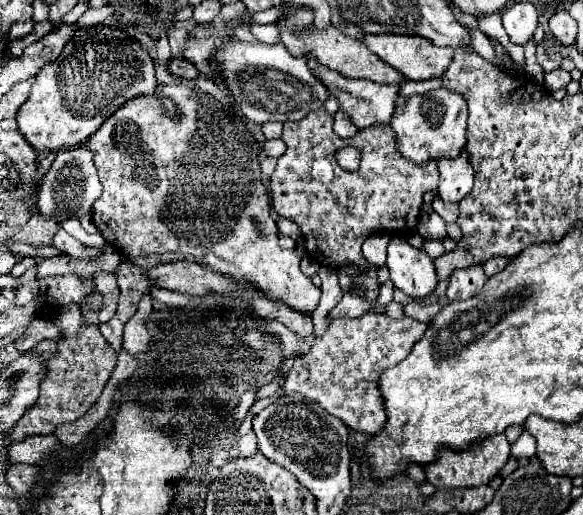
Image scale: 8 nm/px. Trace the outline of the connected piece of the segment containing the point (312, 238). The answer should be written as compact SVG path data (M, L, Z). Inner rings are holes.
M324 108L310 112L300 122L286 122L284 130L282 130L282 142L286 144L286 152L278 158L278 166L270 178L270 198L272 198L274 210L278 212L278 216L288 218L298 224L310 258L318 260L320 264L324 264L328 268L338 268L346 262L368 268L368 274L358 278L354 282L354 286L366 290L364 294L358 294L358 296L362 296L366 300L376 300L376 296L378 296L376 266L372 266L364 260L362 242L374 230L402 232L402 234L414 232L418 218L420 218L424 192L436 190L436 180L438 180L436 168L438 166L436 164L418 166L418 164L412 164L410 160L402 160L402 156L396 152L396 148L392 148L392 128L386 124L364 128L352 138L336 136L332 130L332 116ZM342 146L354 146L362 152L362 162L356 172L346 172L336 164L334 154Z

